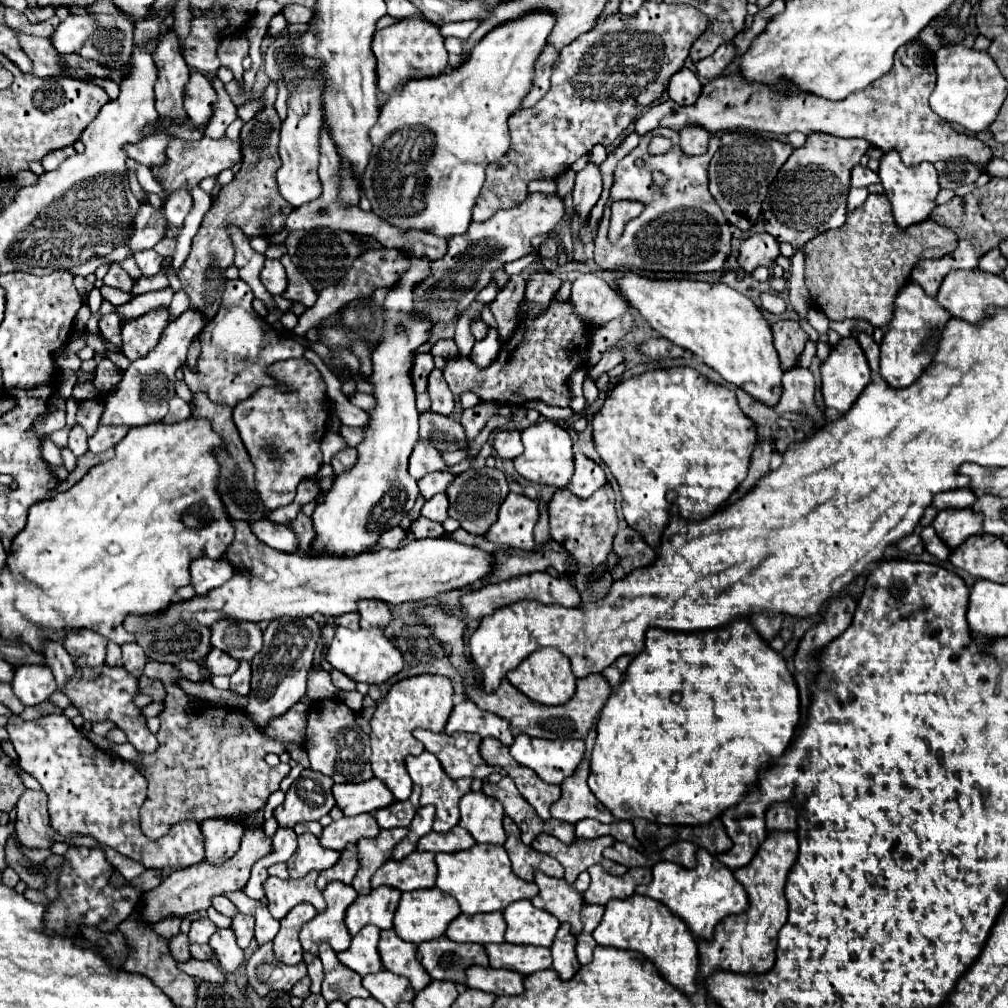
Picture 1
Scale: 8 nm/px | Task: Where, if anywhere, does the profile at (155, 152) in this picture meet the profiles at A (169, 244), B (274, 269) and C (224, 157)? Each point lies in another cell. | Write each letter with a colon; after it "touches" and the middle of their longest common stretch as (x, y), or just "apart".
A: apart
B: apart
C: touches (165, 155)

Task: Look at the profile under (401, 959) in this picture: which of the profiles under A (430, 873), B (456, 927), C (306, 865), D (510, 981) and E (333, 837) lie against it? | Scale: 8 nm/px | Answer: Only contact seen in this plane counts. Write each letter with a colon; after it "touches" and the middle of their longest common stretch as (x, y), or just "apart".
A: apart
B: apart
C: apart
D: apart
E: apart

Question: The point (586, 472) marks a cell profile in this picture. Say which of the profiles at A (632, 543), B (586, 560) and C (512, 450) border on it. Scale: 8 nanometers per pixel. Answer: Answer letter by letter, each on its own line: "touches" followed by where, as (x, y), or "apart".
A: apart
B: touches (584, 498)
C: apart

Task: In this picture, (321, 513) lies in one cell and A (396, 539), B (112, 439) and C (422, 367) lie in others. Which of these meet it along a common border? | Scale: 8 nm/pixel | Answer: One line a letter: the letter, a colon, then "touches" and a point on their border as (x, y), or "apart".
A: touches (380, 536)
B: apart
C: touches (412, 377)

